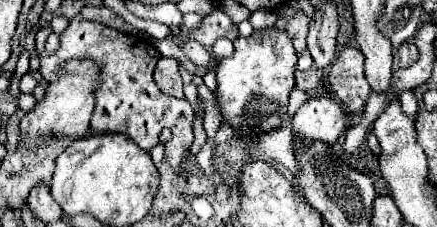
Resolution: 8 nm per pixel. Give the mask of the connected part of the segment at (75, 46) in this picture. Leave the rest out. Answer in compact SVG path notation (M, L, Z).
M75 16L67 30L61 34L61 46L55 54L45 52L45 40L51 34L51 24L43 26L37 32L37 52L41 60L41 74L47 82L55 82L61 76L61 70L67 60L95 60L99 66L99 88L95 94L95 112L91 118L91 130L95 134L107 134L107 132L119 132L129 136L137 146L151 152L157 146L159 134L163 128L169 128L173 132L173 138L165 144L165 162L175 172L181 172L183 160L191 154L193 144L193 108L187 100L177 100L167 94L163 94L155 80L153 70L161 58L157 48L133 34L123 34L119 30L111 30L109 26L103 26L99 22L83 20L81 16Z

